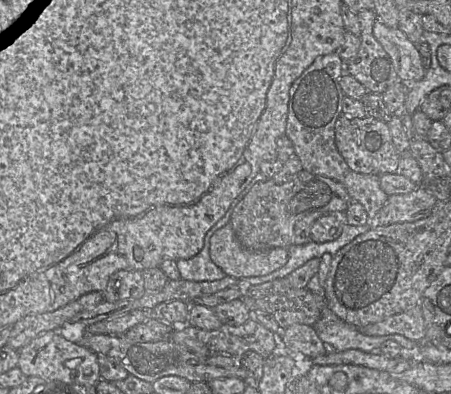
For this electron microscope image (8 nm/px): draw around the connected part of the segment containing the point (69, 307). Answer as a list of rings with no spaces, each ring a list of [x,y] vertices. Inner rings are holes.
[[[93,291],[55,311],[28,315],[13,325],[14,332],[8,345],[14,349],[20,349],[38,335],[61,328],[76,314],[92,309],[102,301],[104,301],[103,292]]]

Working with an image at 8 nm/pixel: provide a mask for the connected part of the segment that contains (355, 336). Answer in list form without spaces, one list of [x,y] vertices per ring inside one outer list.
[[[327,306],[323,309],[320,319],[313,325],[319,338],[330,346],[330,349],[336,349],[337,351],[345,351],[350,349],[358,349],[367,353],[377,353],[380,351],[380,346],[388,341],[394,339],[388,339],[387,335],[384,336],[368,336],[363,334],[350,324],[345,323],[339,319]]]

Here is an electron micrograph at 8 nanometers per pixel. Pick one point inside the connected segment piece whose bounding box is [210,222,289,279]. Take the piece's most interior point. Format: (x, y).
(226, 252)

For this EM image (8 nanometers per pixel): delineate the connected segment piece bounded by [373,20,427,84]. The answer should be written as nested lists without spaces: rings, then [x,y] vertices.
[[[376,20],[373,35],[389,55],[400,81],[411,84],[423,79],[426,70],[415,44],[398,28]]]

